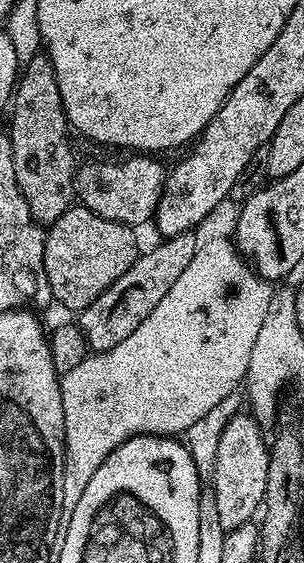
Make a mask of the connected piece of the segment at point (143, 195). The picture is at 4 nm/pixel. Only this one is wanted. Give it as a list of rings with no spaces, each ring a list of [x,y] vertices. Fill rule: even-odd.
[[[129,154],[126,160],[113,160],[110,164],[84,164],[80,165],[77,173],[77,196],[84,207],[91,209],[103,218],[111,218],[120,224],[138,226],[154,219],[157,215],[159,198],[165,189],[166,165],[161,165],[160,159],[149,154]]]

